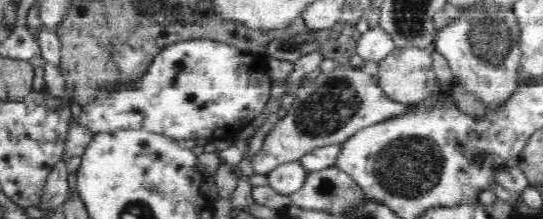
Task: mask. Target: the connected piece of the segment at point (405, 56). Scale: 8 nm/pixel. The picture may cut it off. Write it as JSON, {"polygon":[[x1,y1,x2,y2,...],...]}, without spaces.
{"polygon":[[394,50,382,63,379,63,377,73,379,89,391,102,412,107,424,103,430,95,440,92,442,87,437,84,436,74,433,72,432,53,422,50]]}

